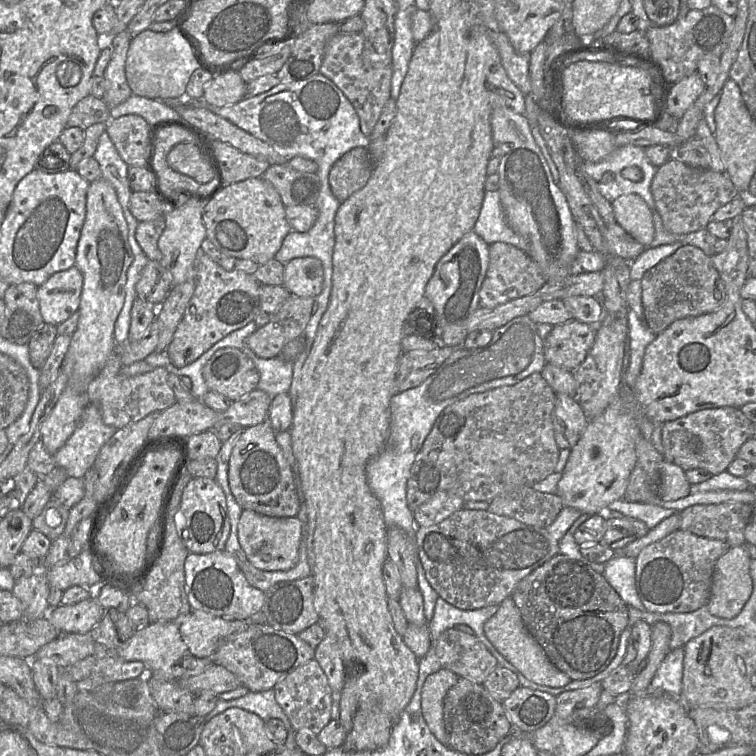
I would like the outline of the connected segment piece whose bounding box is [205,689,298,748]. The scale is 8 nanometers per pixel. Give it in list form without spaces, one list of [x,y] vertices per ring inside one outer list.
[[[273,689],[261,692],[248,692],[246,695],[232,700],[222,700],[219,698],[213,710],[205,716],[206,723],[214,716],[231,707],[239,707],[253,712],[263,720],[268,720],[270,718],[282,720],[287,730],[286,746],[288,748],[298,748],[295,742],[296,730],[292,726],[284,710],[277,703]]]

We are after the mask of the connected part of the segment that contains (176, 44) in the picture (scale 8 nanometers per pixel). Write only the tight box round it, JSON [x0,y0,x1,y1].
[125,28,201,106]

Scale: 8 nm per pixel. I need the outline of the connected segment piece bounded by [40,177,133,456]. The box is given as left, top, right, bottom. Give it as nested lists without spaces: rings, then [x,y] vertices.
[[[101,177],[89,184],[86,215],[76,250],[75,265],[83,275],[79,320],[61,365],[61,370],[71,374],[54,409],[40,428],[41,442],[53,456],[73,434],[89,404],[86,394],[88,383],[115,352],[114,325],[123,307],[127,271],[132,261],[128,224],[122,207],[114,187]]]

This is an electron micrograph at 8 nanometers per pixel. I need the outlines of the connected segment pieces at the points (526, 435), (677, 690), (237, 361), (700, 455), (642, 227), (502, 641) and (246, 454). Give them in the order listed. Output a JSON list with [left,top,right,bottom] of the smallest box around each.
[[406,373,563,529],[647,649,684,699],[203,347,259,401],[662,407,753,475],[612,194,653,247],[484,597,570,688],[228,421,300,517]]

